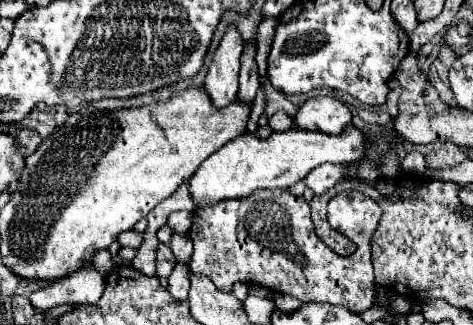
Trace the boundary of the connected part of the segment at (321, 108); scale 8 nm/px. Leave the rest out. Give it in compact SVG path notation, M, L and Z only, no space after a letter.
M318 96L310 98L296 114L296 124L304 130L318 130L324 134L340 134L352 122L346 104L336 98Z

